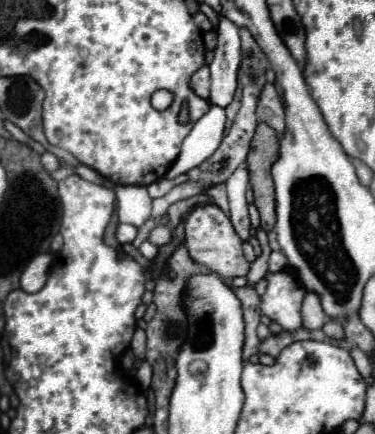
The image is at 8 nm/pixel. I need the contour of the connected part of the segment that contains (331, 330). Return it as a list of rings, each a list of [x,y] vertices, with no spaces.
[[[327,319],[327,321],[325,321],[325,325],[323,325],[323,333],[325,333],[327,337],[341,339],[341,337],[343,337],[343,327],[341,327],[337,321],[333,321],[333,319]]]

